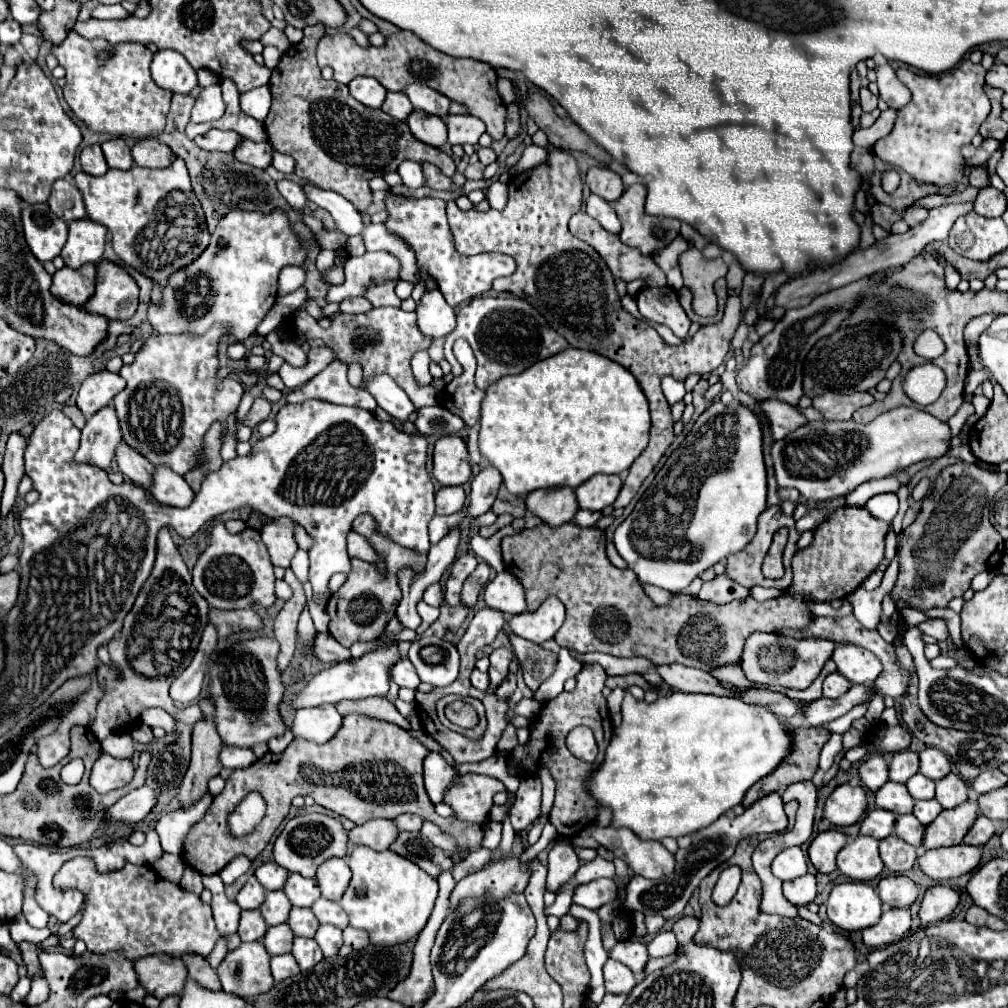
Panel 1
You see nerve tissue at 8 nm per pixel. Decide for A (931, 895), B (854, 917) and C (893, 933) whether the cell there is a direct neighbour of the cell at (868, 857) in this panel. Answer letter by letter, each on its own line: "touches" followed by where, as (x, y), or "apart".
A: apart
B: touches (858, 880)
C: apart

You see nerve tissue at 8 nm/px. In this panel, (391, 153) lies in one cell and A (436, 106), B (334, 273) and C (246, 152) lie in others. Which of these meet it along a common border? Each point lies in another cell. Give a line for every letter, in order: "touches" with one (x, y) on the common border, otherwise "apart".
A: apart
B: apart
C: touches (271, 145)

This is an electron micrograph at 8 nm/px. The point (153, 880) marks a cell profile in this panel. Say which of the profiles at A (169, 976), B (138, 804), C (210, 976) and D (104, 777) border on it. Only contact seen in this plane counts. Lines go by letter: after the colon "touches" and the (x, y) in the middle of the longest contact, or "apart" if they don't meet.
A: touches (159, 953)
B: apart
C: touches (195, 954)
D: apart

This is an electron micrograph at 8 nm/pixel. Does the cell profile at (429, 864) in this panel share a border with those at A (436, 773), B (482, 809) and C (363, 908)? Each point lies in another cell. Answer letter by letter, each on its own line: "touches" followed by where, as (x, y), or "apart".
A: apart
B: apart
C: touches (413, 862)

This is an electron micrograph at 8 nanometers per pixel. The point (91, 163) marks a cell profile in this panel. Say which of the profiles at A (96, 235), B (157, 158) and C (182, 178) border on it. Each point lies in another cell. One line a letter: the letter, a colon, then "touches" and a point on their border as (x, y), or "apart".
A: apart
B: apart
C: touches (93, 175)

